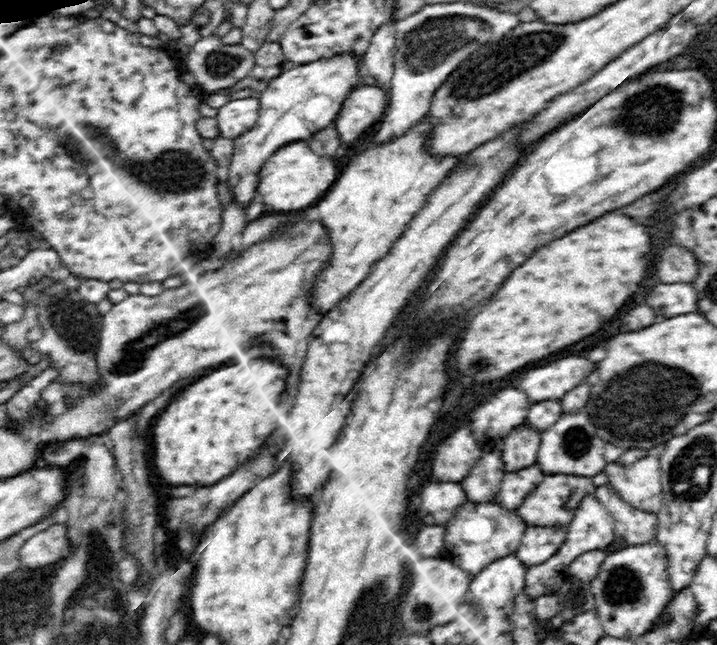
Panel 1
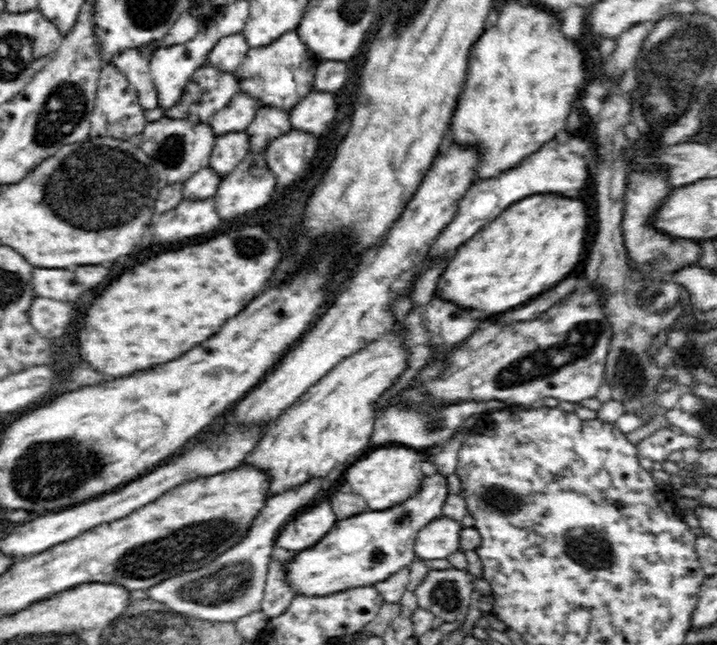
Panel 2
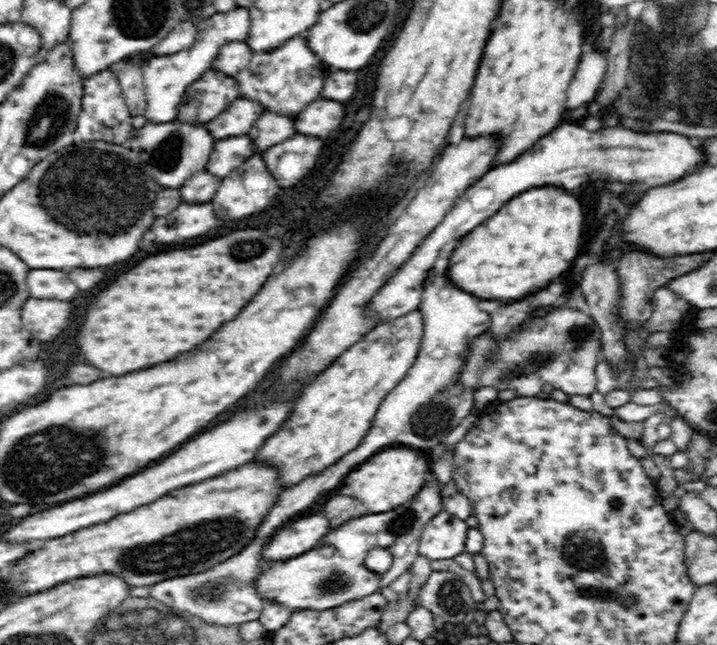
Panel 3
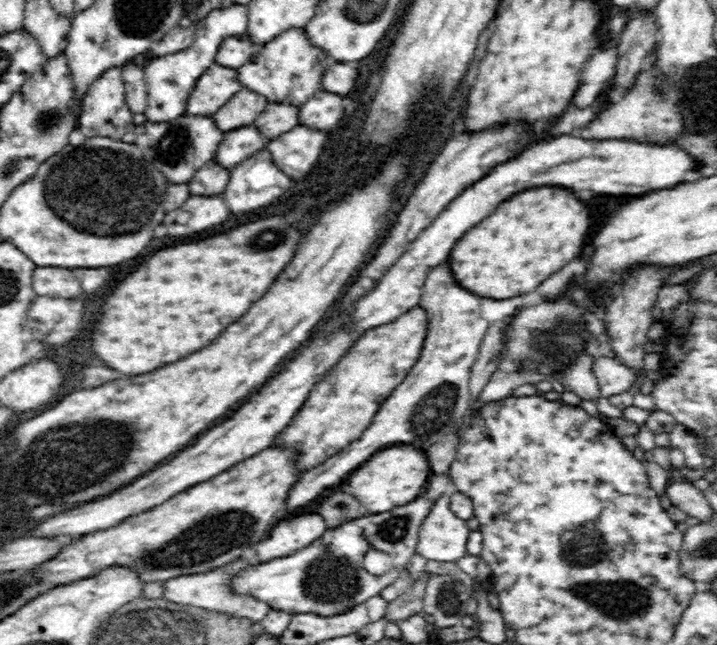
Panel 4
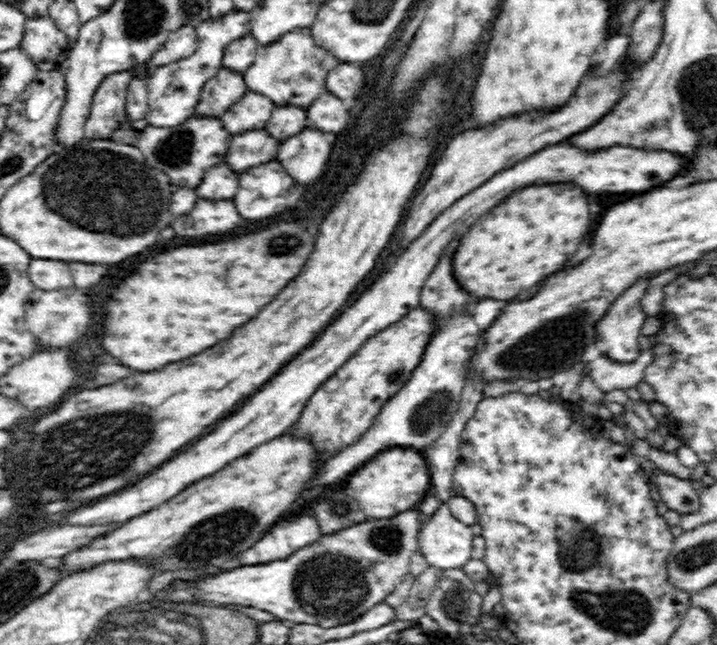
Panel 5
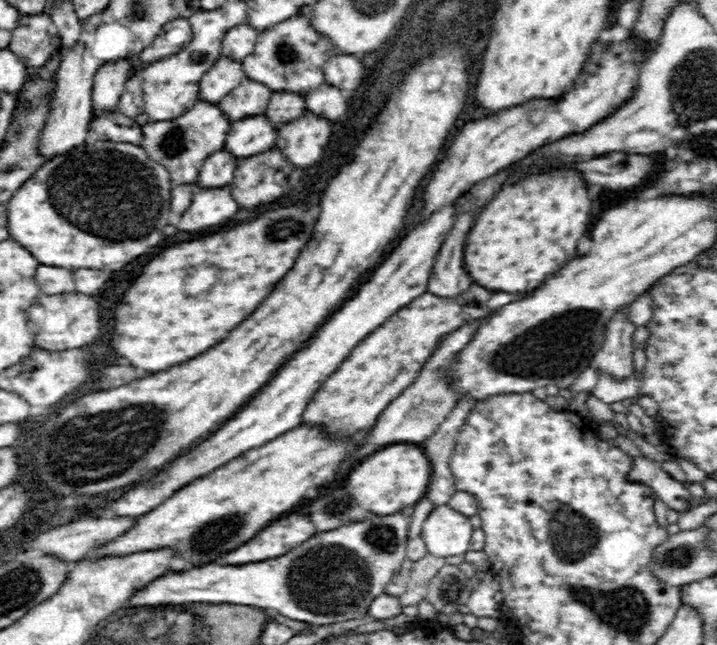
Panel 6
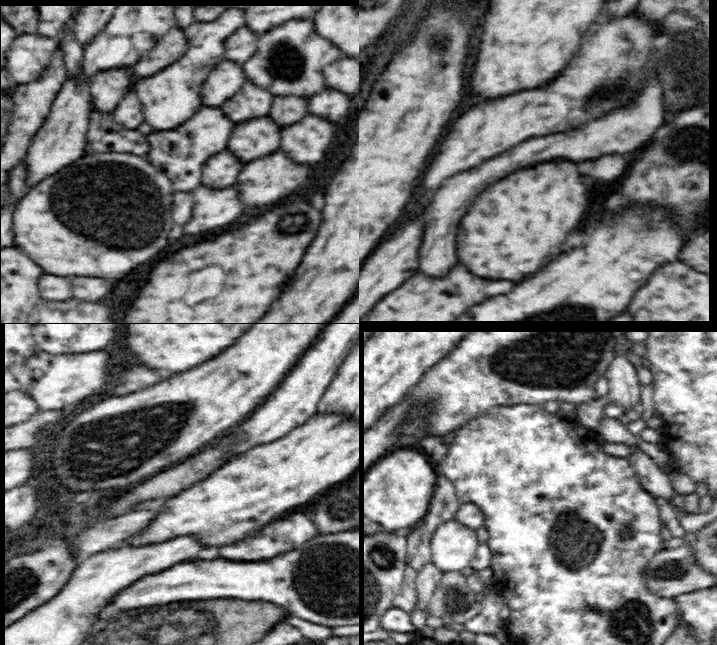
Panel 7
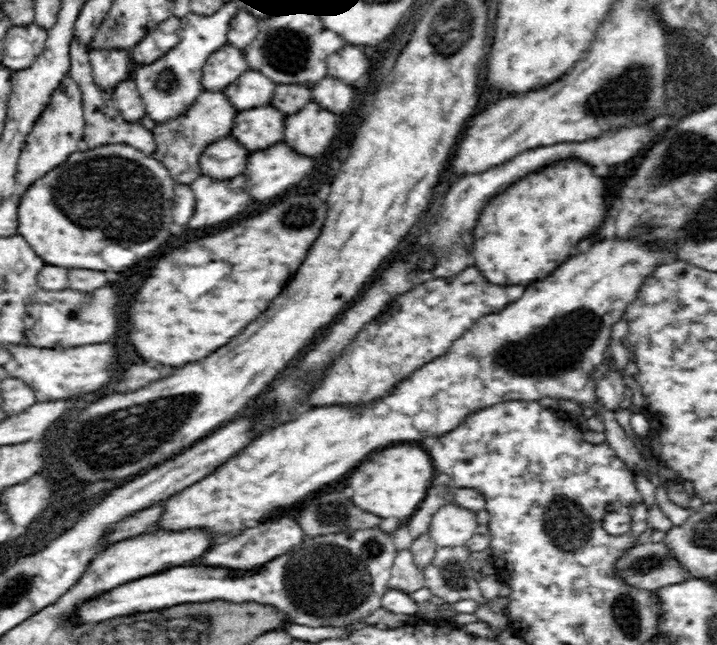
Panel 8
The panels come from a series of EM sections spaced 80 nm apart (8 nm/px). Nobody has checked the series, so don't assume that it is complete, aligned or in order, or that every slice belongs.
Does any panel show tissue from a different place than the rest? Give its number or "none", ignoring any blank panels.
none

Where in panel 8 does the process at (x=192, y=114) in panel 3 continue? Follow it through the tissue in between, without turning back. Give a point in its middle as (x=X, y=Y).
(x=225, y=65)

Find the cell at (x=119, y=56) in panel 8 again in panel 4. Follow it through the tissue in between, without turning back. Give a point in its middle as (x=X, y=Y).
(x=104, y=113)

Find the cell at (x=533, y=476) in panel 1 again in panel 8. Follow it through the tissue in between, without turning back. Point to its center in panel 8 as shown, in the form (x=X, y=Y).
(x=253, y=90)

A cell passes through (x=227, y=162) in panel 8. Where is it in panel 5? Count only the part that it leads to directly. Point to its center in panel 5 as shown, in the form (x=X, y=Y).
(x=221, y=183)

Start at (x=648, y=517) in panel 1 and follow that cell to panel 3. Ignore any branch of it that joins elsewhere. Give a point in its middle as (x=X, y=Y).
(x=130, y=76)

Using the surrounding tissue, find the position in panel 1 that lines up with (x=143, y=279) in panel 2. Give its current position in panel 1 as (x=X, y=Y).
(x=582, y=320)

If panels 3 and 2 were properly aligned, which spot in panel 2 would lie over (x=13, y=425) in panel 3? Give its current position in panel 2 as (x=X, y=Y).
(x=28, y=428)

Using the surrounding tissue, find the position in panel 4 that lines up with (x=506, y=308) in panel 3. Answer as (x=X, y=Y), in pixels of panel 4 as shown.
(x=504, y=310)

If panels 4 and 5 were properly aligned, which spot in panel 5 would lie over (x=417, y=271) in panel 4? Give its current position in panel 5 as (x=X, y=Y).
(x=413, y=279)

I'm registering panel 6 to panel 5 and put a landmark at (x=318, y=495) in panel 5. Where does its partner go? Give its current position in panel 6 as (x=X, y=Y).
(x=318, y=494)

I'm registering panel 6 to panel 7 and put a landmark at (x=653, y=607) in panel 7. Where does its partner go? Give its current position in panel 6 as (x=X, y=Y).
(x=646, y=598)

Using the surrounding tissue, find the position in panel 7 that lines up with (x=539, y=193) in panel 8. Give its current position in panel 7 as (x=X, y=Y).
(x=528, y=187)

